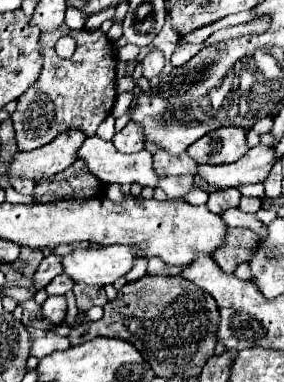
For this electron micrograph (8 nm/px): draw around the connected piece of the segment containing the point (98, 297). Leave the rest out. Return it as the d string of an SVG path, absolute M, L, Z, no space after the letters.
M75 284L73 292L79 310L86 312L94 305L104 305L108 301L106 293L102 287L88 287L84 284Z

